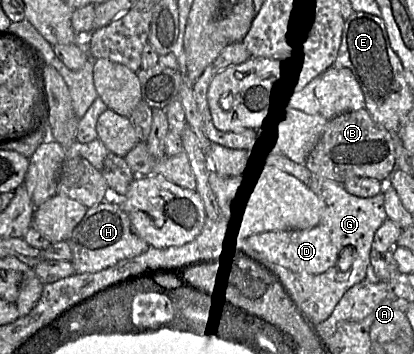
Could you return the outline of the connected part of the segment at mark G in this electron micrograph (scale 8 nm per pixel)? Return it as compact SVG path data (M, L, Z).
M313 173L308 187L323 201L323 212L317 226L322 226L337 246L338 258L321 274L293 272L278 265L268 267L277 276L299 311L310 324L316 326L332 314L342 296L352 286L366 278L374 235L387 219L384 193L390 187L390 181L381 181L382 192L368 198L354 196L344 189L343 184Z

